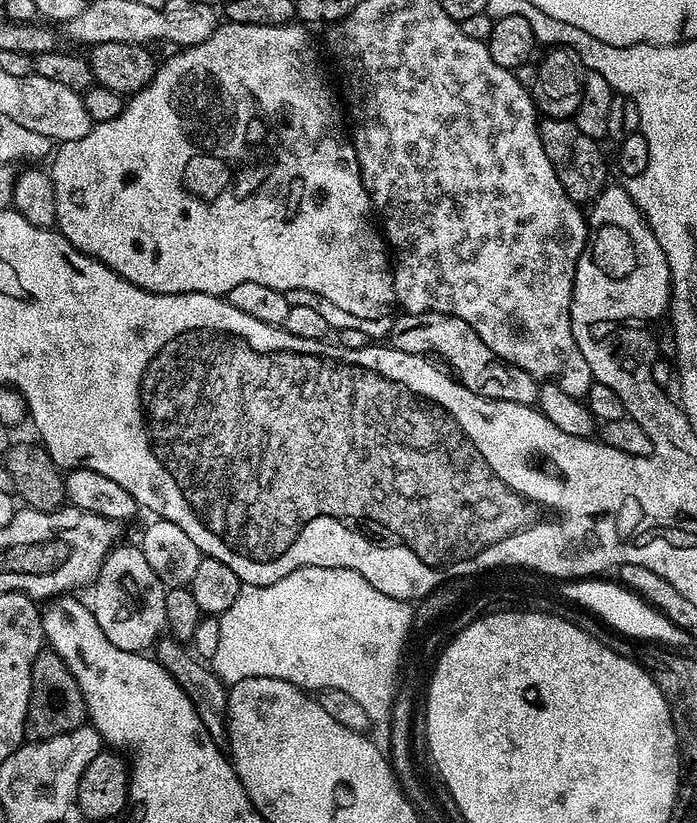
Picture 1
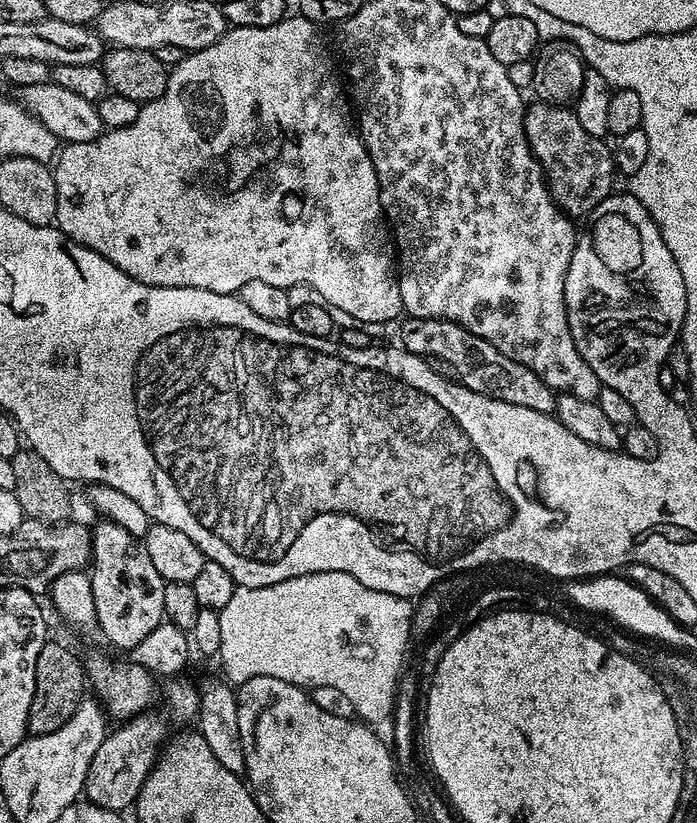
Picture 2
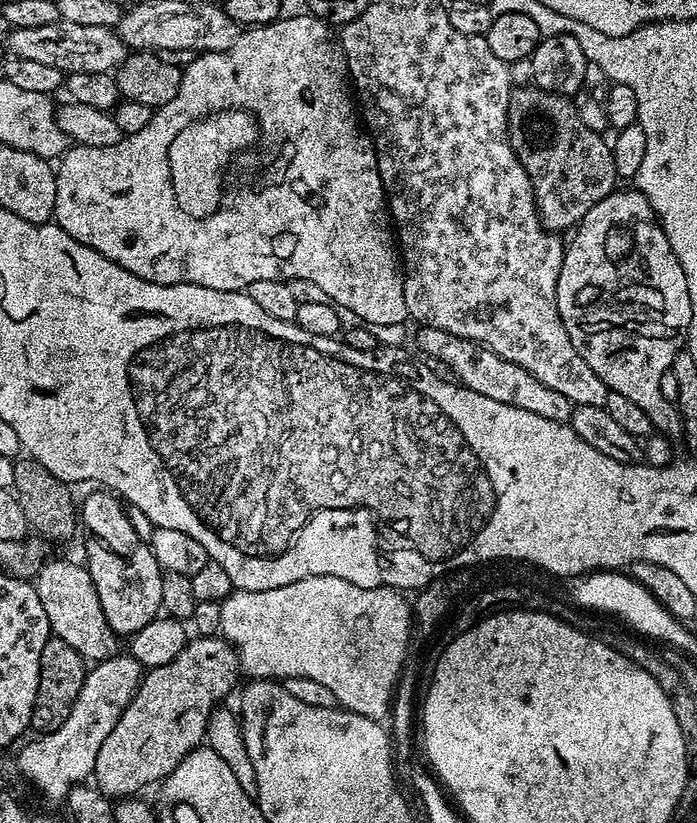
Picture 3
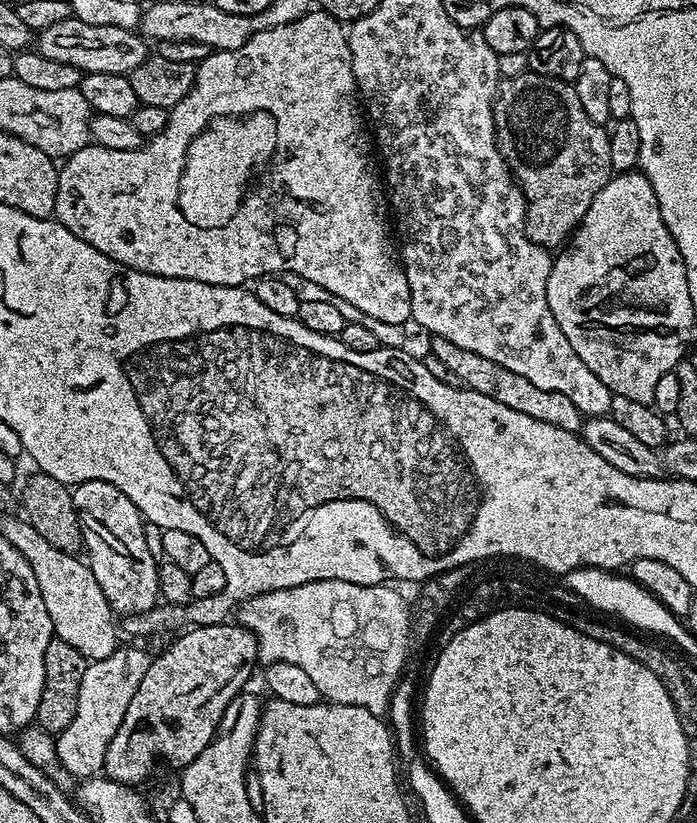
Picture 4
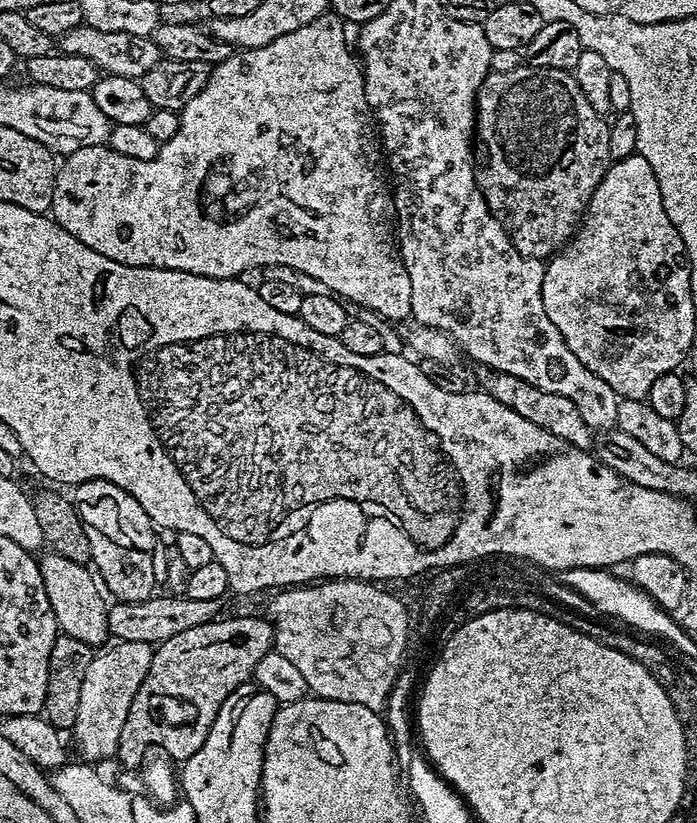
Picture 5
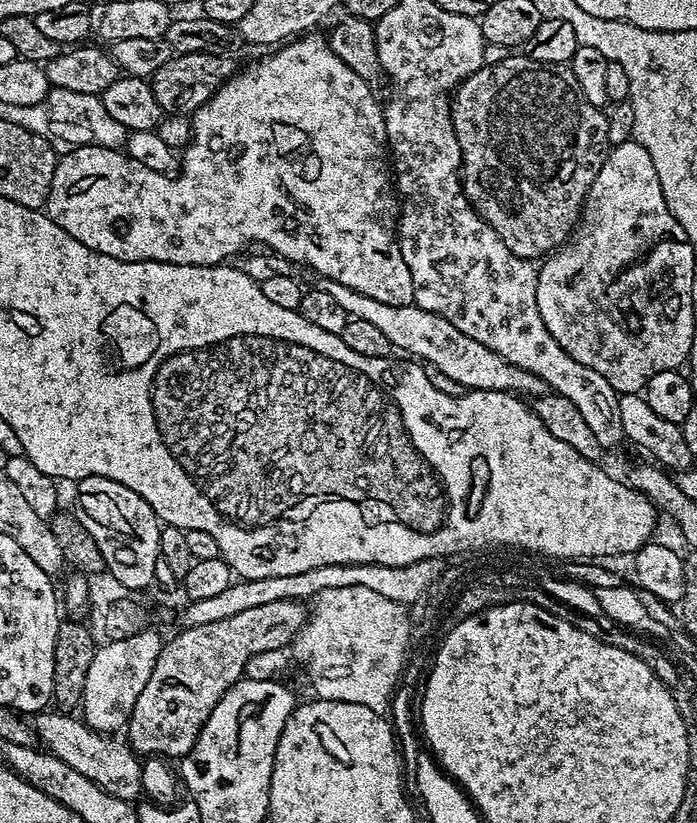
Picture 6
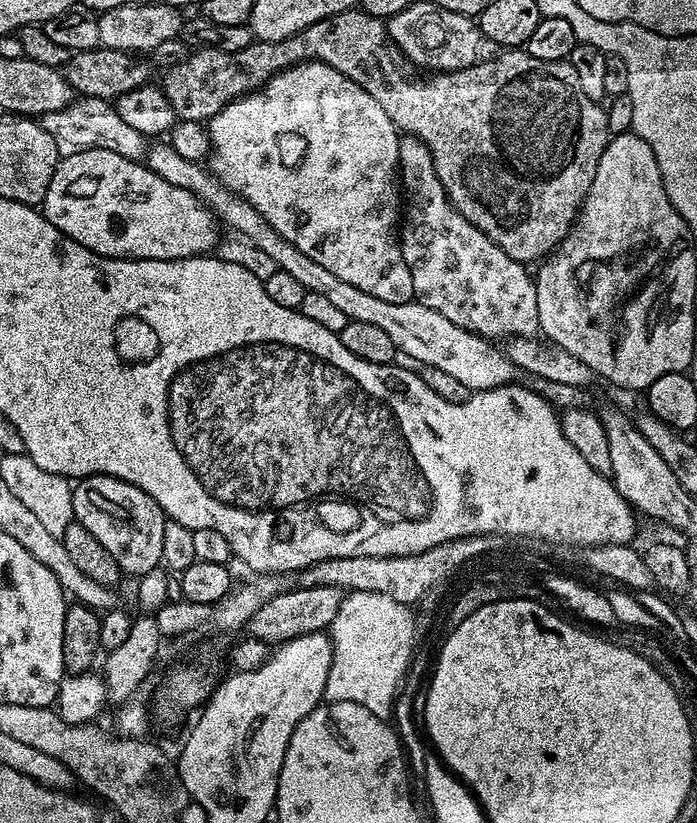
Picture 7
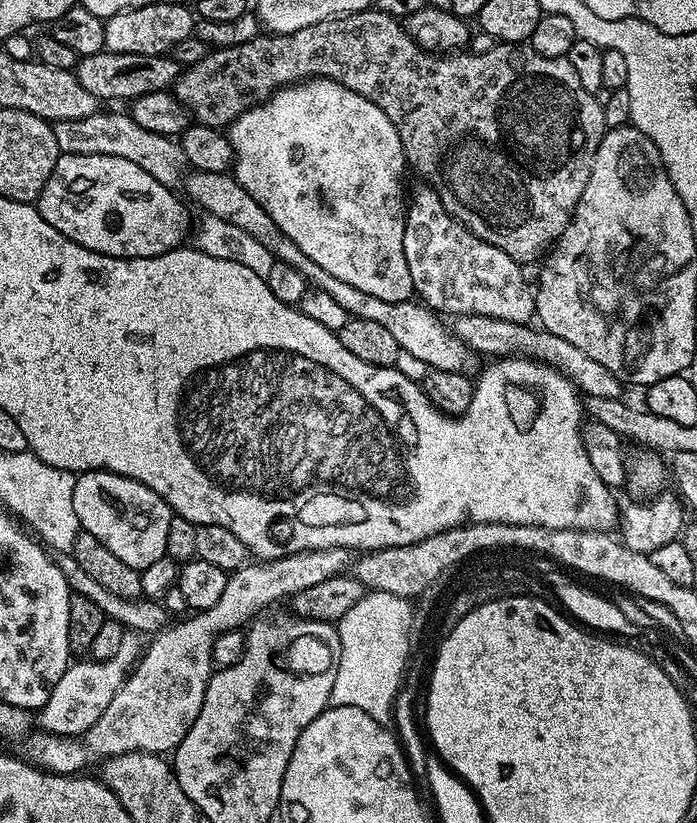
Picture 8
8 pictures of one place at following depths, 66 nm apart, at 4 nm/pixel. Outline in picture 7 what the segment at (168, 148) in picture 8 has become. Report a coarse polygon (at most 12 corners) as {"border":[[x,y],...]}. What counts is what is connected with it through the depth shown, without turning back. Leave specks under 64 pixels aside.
{"border":[[73,99],[39,117],[61,157],[114,150],[140,160],[146,137],[109,101]]}

